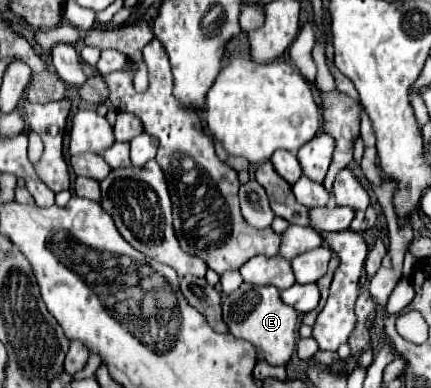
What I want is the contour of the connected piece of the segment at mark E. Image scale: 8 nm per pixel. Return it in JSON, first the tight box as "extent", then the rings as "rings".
{"extent":[223,282,299,366],"rings":[[[243,282],[235,292],[223,298],[223,322],[229,326],[235,338],[247,340],[259,348],[265,362],[273,366],[287,364],[299,340],[299,316],[291,306],[281,302],[279,290],[275,286],[257,286]]]}

